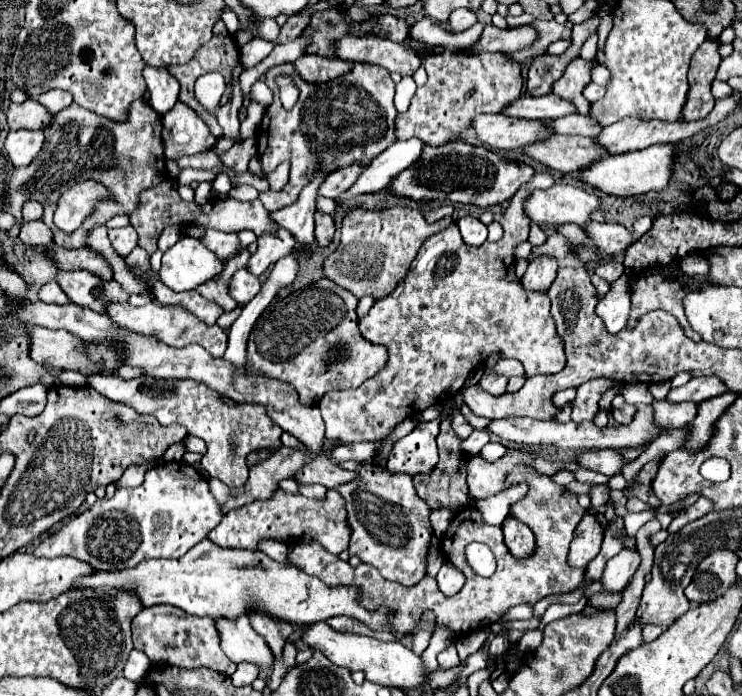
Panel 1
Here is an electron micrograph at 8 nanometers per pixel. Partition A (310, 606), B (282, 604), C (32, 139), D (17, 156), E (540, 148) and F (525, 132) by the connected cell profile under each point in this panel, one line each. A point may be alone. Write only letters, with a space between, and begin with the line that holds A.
A B
C D
E
F

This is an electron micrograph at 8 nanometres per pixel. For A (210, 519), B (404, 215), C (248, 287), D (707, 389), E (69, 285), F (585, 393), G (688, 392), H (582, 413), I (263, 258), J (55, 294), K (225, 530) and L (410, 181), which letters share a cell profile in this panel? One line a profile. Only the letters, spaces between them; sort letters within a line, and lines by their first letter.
A
B
C
D G
E
F H
I
J
K
L

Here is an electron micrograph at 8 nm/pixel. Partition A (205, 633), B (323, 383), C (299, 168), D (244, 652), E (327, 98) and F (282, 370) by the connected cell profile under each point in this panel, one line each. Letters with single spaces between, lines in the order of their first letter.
A
B F
C E
D

